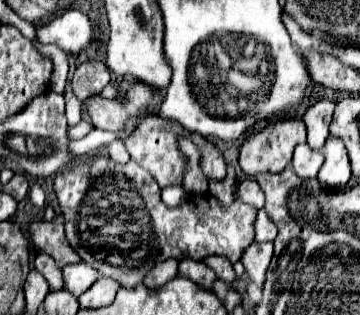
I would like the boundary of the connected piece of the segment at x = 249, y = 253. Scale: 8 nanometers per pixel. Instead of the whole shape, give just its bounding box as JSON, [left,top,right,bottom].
[240,242,274,286]

